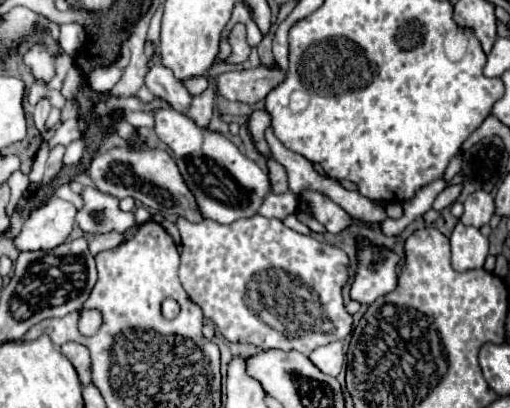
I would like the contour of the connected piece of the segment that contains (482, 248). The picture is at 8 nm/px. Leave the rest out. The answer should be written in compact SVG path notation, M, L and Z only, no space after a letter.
M457 223L451 235L451 263L455 271L479 269L489 253L489 241L475 227Z

